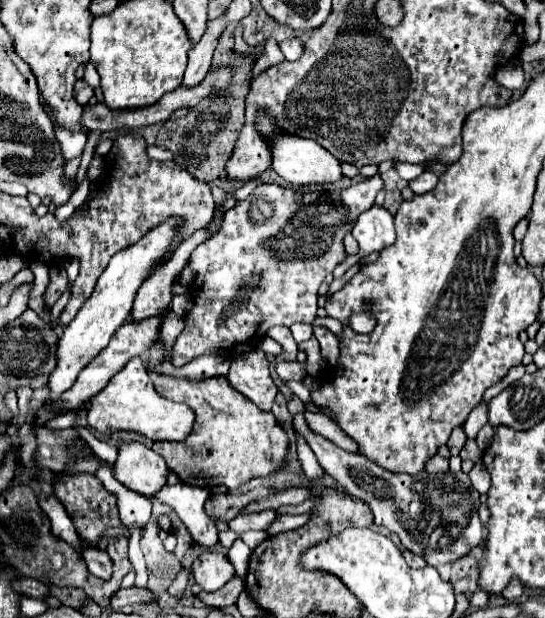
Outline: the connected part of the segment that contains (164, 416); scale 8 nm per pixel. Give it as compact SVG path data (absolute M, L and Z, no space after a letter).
M138 356L130 358L126 368L114 374L112 380L106 384L106 388L98 392L98 396L94 396L88 406L88 428L94 428L106 436L110 436L112 432L130 430L154 442L156 440L184 440L190 434L192 422L194 422L194 412L188 406L176 404L156 394L150 374L144 368L142 358Z

